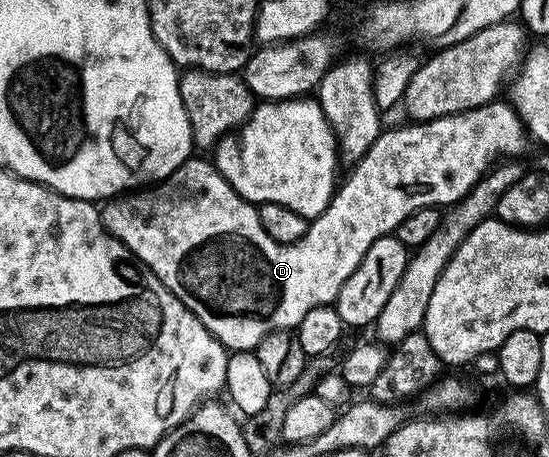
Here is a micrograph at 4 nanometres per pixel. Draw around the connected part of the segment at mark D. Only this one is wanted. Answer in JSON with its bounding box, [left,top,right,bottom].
[101,101,528,352]

